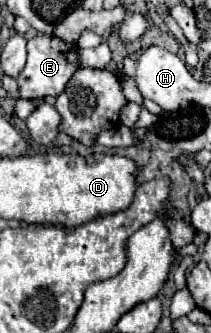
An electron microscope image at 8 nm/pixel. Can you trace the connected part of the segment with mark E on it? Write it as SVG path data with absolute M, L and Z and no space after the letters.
M35 35L33 39L29 39L27 51L29 51L27 65L17 75L17 85L19 85L19 97L21 99L43 99L47 95L57 97L65 89L65 83L71 79L71 75L81 65L77 45L65 43L63 39L57 39L55 35Z

